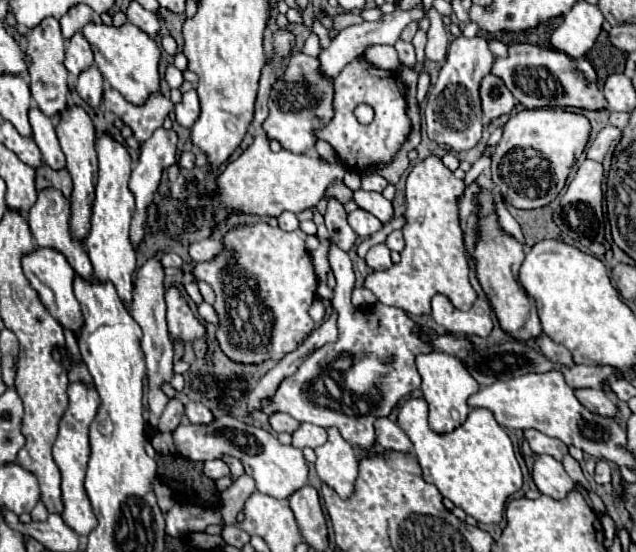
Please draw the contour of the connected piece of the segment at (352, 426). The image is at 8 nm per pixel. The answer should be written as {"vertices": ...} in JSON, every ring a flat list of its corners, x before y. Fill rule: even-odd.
{"vertices":[[332,240,328,248,328,262,336,276,332,306,338,310,338,340,310,354,294,376,282,380,278,392,274,392,270,400,262,400,262,410,268,416,286,412,298,422,310,422,322,428,334,426,350,444,370,448,376,440,372,426,374,420,378,416,388,416,402,402,402,398,420,386,414,358,420,352,430,352,432,346,424,344,414,334,416,322,410,320,404,310,380,306,380,324,374,324,372,314,352,306,352,260],[316,378,322,382,314,384]]}

